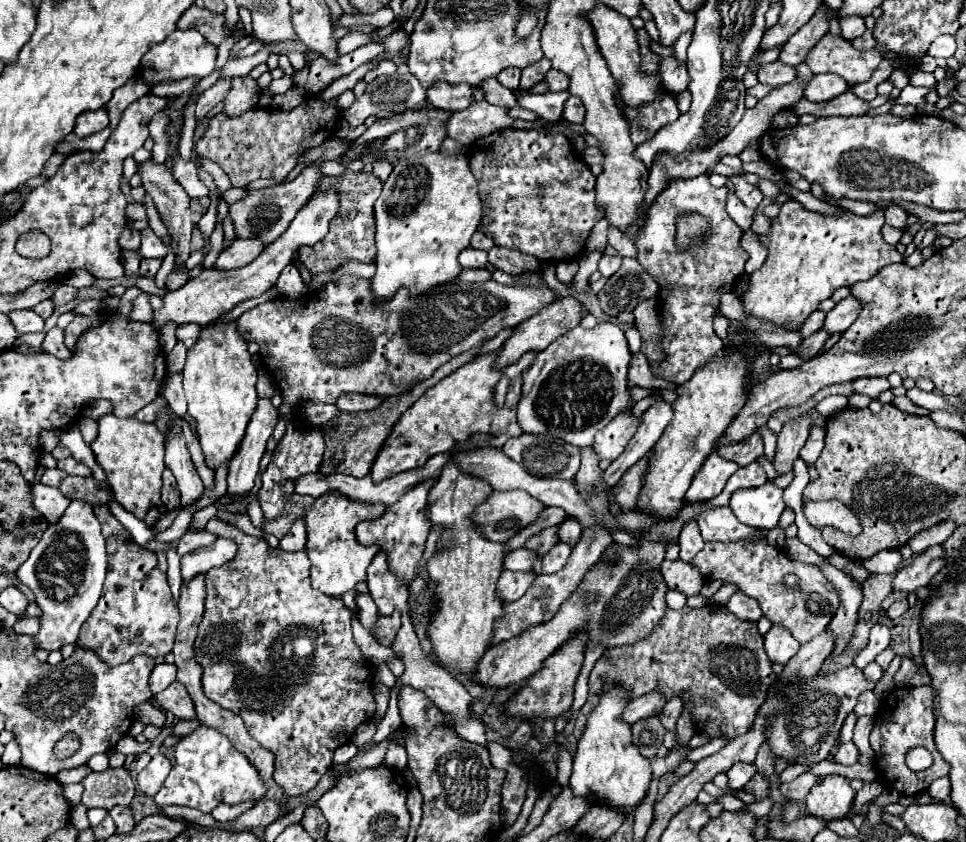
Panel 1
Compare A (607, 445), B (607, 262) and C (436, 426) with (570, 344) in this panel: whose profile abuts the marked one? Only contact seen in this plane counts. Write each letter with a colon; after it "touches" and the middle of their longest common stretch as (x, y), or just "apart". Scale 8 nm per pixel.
A: touches (608, 423)
B: apart
C: touches (521, 393)

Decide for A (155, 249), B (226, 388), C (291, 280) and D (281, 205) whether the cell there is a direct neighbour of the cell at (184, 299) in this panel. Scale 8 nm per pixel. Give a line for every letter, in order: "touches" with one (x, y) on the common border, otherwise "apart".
A: apart
B: touches (209, 323)
C: touches (281, 271)
D: touches (290, 222)

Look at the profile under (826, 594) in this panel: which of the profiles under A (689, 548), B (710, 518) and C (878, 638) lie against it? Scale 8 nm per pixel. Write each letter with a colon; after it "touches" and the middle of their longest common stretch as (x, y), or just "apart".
A: touches (697, 553)
B: touches (734, 542)
C: apart

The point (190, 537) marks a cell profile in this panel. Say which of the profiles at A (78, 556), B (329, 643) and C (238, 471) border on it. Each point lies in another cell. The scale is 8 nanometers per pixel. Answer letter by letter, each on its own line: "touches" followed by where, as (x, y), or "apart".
A: apart
B: touches (210, 532)
C: apart

